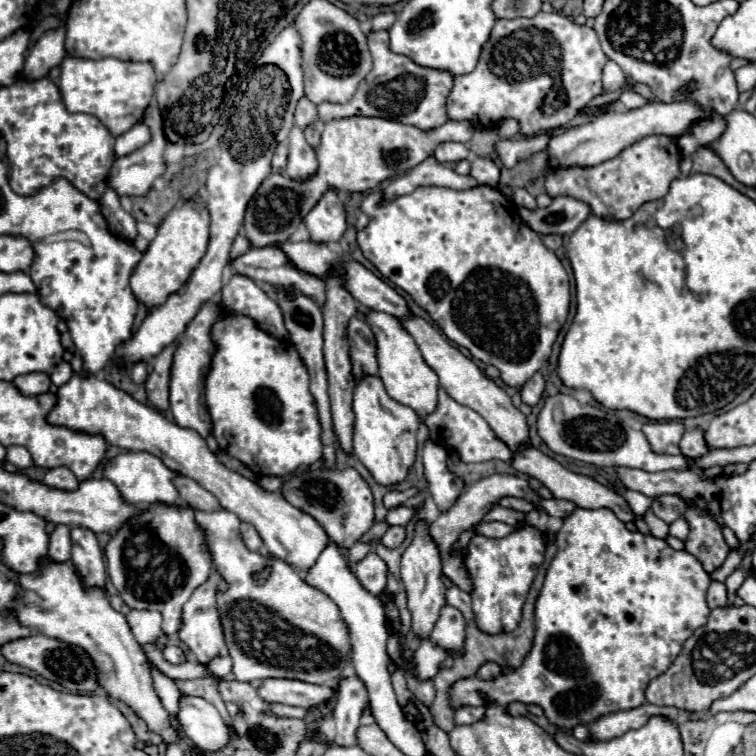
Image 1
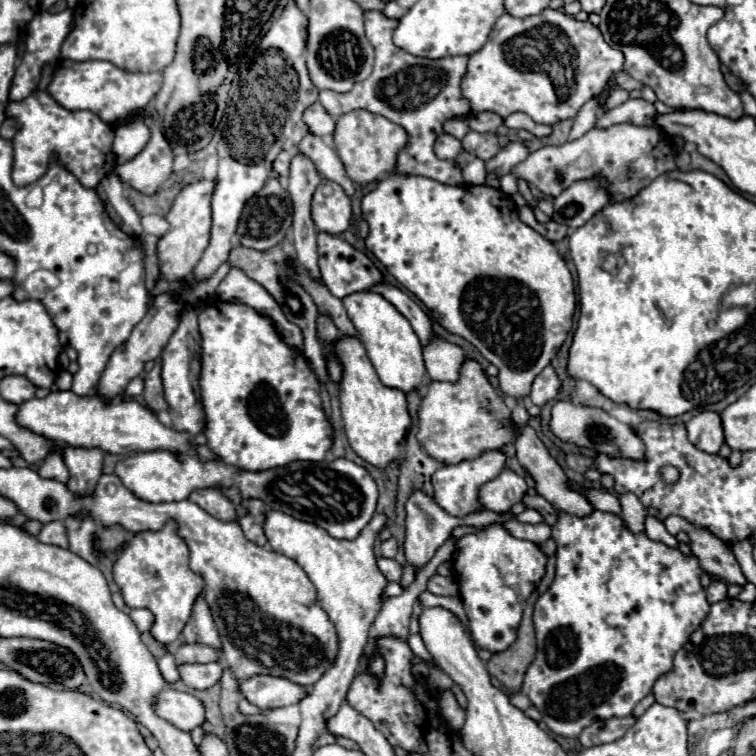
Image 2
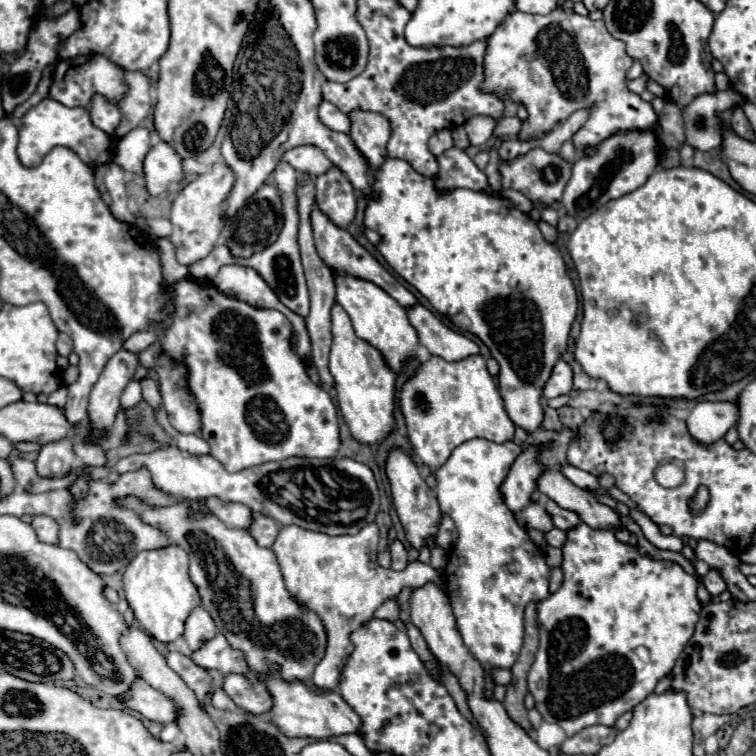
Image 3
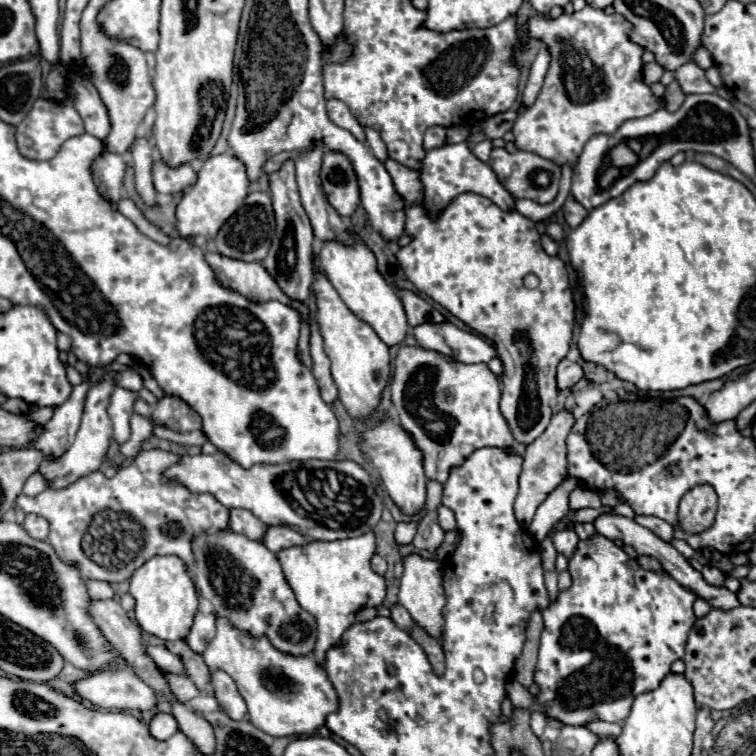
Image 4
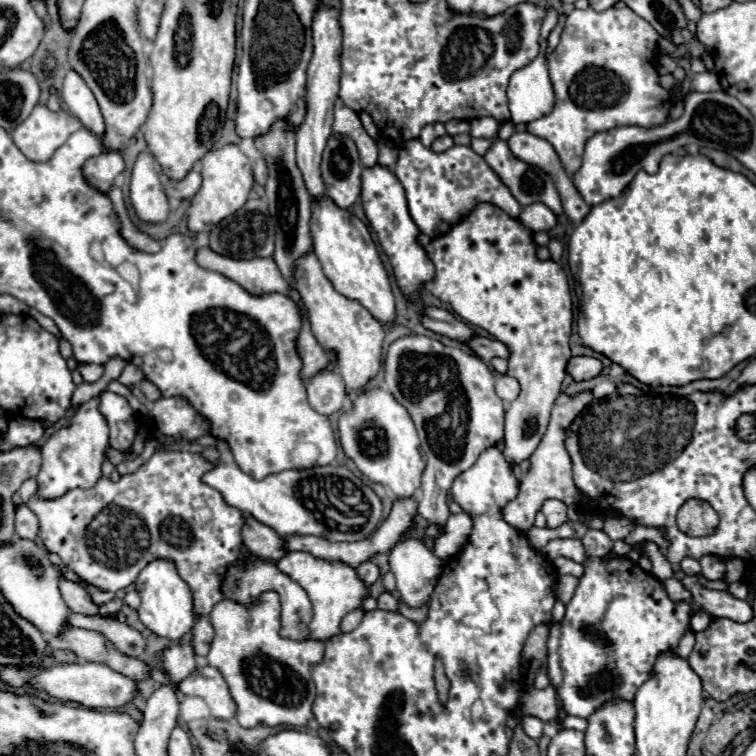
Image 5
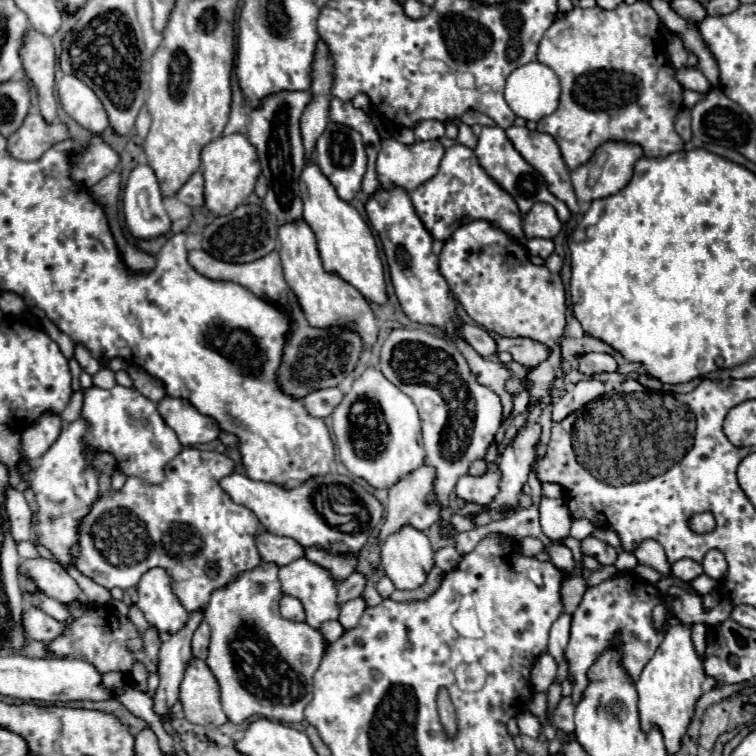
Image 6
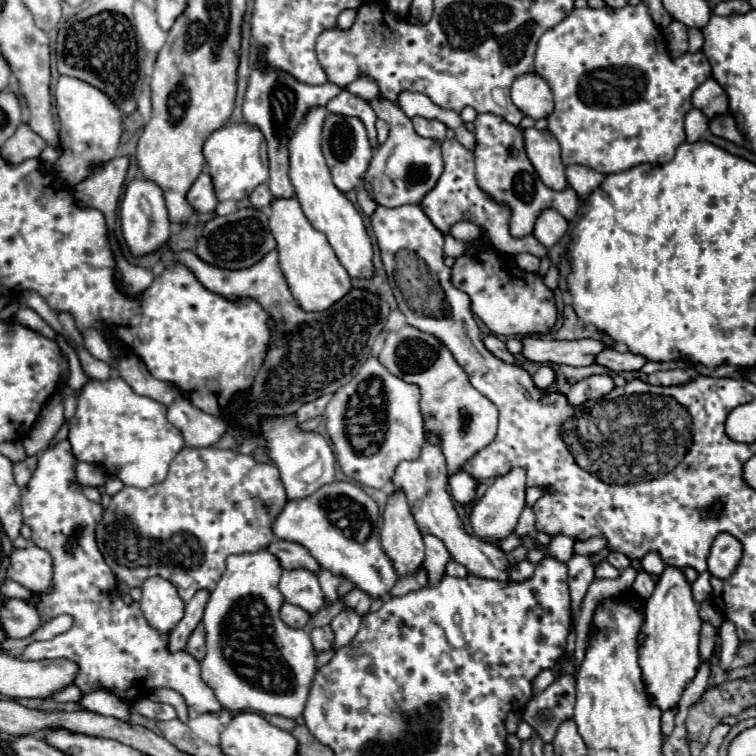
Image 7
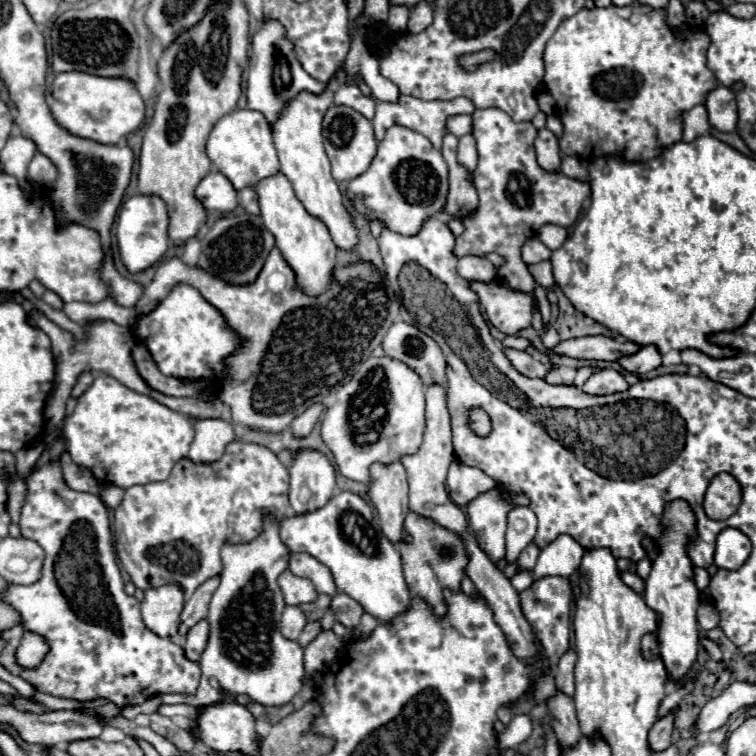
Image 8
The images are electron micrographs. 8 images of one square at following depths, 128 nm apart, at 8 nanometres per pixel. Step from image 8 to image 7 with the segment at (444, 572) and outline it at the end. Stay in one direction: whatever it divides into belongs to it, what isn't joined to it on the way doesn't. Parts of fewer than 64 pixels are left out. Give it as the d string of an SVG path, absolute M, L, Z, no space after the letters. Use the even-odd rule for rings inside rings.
M424 534L422 538L424 538L424 546L426 546L426 558L420 568L424 568L428 572L428 586L434 586L444 578L446 564L450 560L450 552L444 548L444 544L436 536Z

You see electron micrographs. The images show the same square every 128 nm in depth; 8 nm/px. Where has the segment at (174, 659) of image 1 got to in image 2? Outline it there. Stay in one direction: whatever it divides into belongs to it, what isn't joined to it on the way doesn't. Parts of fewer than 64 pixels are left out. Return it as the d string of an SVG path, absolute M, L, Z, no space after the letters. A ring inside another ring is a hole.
M182 644L174 652L174 658L176 658L176 664L220 662L220 650L210 648L210 646L202 646L202 644Z

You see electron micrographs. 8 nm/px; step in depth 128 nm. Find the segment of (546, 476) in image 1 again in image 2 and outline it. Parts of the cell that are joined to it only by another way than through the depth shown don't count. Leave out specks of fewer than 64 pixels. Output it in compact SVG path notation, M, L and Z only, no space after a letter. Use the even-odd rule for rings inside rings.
M588 490L584 492L588 496L588 500L592 500L592 504L596 506L596 510L604 510L604 512L612 512L612 514L620 514L620 502L614 494L606 492L606 490Z

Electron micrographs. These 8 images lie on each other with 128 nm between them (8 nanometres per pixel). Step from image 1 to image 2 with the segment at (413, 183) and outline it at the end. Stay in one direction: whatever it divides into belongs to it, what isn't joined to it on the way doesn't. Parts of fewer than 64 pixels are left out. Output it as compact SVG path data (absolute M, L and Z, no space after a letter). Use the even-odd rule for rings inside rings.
M380 10L364 12L364 26L366 26L366 36L376 52L374 72L366 80L356 82L354 88L344 94L332 90L320 90L320 102L336 118L350 110L362 108L396 122L408 134L406 146L398 152L398 162L396 162L398 172L426 176L450 186L462 186L464 178L460 168L456 168L450 160L436 158L434 140L442 134L442 124L446 120L468 116L472 112L470 102L464 98L460 88L466 76L468 56L446 56L432 60L404 52L392 42L392 34L398 26L398 20L384 16L384 12Z

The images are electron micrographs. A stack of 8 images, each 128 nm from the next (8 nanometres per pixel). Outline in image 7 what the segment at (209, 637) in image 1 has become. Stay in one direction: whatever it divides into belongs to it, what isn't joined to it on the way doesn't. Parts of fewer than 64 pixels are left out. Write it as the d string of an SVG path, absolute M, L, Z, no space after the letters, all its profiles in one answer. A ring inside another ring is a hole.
M198 624L188 640L188 646L186 646L186 652L192 654L196 660L202 660L204 658L204 652L206 652L206 636L204 636L204 624Z

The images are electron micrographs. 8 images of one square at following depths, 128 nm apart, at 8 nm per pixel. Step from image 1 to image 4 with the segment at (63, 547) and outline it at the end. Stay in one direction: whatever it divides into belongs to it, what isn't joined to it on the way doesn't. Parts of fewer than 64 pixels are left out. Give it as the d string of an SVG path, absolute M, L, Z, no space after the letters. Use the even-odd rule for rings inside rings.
M26 514L22 528L36 540L46 540L46 536L48 536L48 522L42 516L36 516L36 514Z

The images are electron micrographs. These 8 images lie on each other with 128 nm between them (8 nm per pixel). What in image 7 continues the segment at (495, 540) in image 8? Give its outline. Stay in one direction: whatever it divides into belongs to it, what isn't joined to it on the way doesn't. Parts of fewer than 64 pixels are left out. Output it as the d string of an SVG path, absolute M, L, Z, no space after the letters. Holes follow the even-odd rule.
M512 468L512 472L508 472L508 476L496 478L488 486L484 496L470 508L470 526L474 530L474 536L478 536L484 542L504 540L506 536L510 536L514 532L518 516L526 504L524 492L526 492L526 476L524 476L522 468Z

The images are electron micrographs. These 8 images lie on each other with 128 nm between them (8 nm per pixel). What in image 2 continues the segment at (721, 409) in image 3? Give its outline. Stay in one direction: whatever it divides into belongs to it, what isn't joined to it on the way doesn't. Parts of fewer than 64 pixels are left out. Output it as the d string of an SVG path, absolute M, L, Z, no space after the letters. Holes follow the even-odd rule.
M700 412L686 424L686 428L688 440L708 454L716 454L724 444L724 428L718 412Z

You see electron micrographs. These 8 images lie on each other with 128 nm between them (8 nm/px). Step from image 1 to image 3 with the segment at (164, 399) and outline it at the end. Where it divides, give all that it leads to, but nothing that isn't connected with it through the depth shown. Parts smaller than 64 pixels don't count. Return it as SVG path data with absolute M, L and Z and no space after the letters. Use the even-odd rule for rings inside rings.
M144 378L142 382L142 398L152 406L152 408L158 408L162 404L162 398L160 398L160 390L158 390L158 384Z

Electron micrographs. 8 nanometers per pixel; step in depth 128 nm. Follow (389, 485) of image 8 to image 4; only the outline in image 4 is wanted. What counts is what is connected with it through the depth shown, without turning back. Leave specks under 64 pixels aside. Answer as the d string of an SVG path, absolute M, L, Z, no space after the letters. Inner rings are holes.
M408 554L402 558L402 578L400 578L400 592L398 602L410 612L412 620L420 624L428 634L440 638L442 628L442 608L444 608L444 588L442 588L442 564L432 558L422 558L420 554Z

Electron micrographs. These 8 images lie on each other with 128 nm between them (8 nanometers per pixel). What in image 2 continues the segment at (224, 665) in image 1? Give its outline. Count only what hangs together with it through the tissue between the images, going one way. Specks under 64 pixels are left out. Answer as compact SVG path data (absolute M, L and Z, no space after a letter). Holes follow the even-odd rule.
M212 662L212 664L180 664L178 672L180 672L180 680L188 688L206 690L220 680L222 666L218 662Z

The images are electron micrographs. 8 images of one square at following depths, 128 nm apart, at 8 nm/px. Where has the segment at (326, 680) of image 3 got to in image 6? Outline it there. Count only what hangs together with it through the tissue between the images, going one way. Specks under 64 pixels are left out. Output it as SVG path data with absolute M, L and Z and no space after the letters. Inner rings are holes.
M298 558L292 564L280 568L282 592L302 602L306 610L306 622L318 628L326 620L336 620L340 606L336 604L336 584L324 568L316 568L306 558Z

